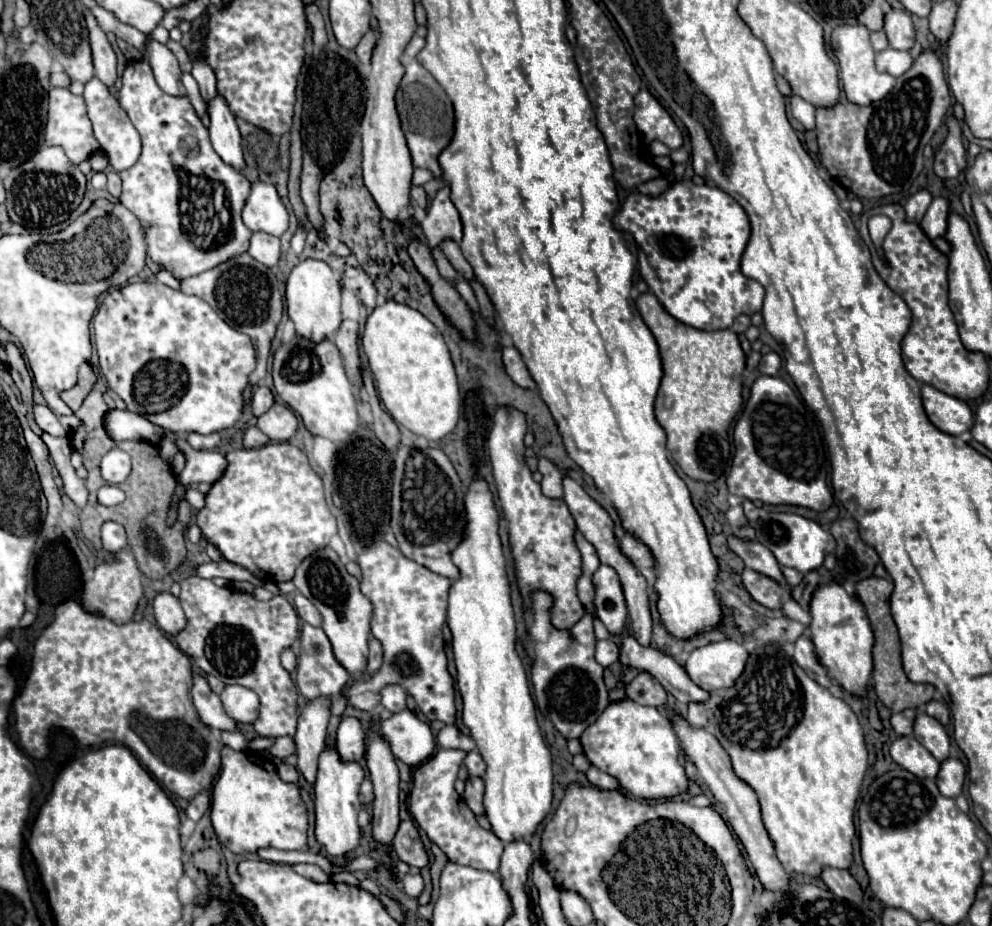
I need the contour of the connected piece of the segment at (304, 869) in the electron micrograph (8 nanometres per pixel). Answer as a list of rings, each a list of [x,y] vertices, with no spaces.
[[[293,864],[293,870],[309,880],[315,880],[315,882],[327,882],[329,876],[315,864]]]

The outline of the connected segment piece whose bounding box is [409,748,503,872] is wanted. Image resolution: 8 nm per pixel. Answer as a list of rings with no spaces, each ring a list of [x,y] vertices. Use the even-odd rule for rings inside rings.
[[[439,748],[429,760],[419,764],[413,770],[413,788],[409,796],[409,810],[413,820],[423,828],[433,844],[437,844],[449,858],[449,862],[465,864],[477,870],[497,872],[499,860],[503,854],[503,842],[493,834],[483,830],[475,822],[475,814],[455,792],[453,784],[457,780],[459,764],[463,762],[463,750],[445,750]]]

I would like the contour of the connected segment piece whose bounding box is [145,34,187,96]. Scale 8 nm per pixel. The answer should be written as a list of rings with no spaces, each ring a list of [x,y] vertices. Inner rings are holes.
[[[147,34],[147,40],[145,40],[145,58],[151,64],[155,80],[161,90],[173,96],[187,94],[181,84],[181,68],[177,64],[177,58],[165,44],[157,42],[151,34]]]

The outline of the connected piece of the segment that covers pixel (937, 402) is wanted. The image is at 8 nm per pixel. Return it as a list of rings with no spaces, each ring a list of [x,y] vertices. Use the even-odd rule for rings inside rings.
[[[925,384],[921,388],[921,398],[923,398],[923,408],[925,408],[929,420],[941,432],[959,436],[961,432],[971,428],[973,412],[965,400],[949,396],[929,384]]]

